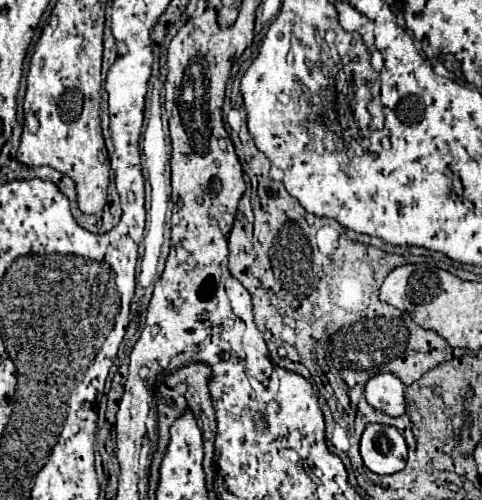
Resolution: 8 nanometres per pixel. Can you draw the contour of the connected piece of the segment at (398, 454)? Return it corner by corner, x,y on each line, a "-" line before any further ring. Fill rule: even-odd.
370,423
360,439
360,453
364,465
378,475
392,475
406,465
406,441
390,425

